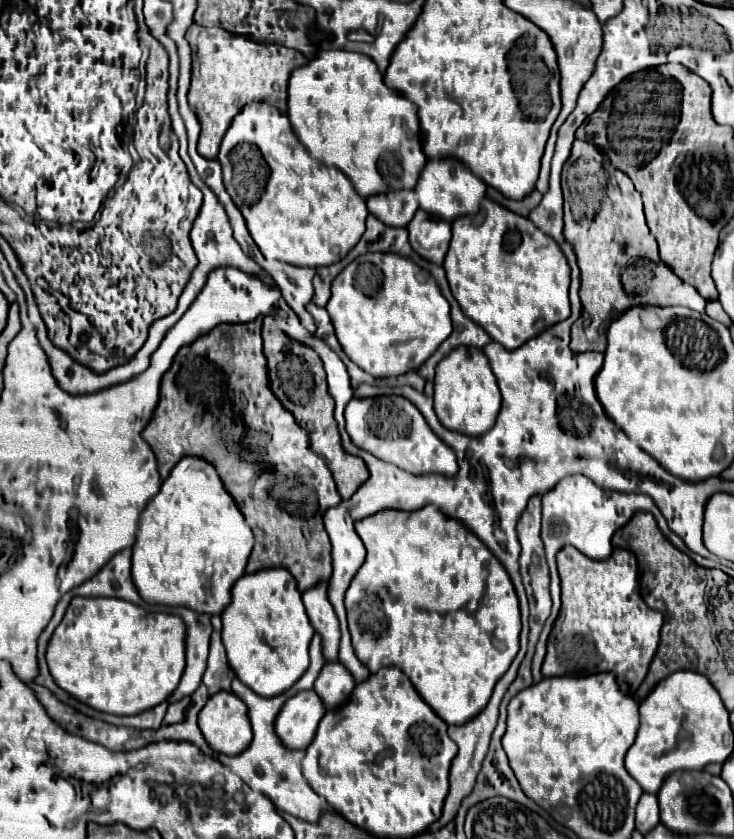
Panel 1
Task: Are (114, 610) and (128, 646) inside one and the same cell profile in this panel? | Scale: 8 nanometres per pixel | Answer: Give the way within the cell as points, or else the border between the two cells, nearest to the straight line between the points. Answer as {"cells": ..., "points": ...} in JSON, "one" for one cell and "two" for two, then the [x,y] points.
{"cells":"one","points":[[123,628]]}

